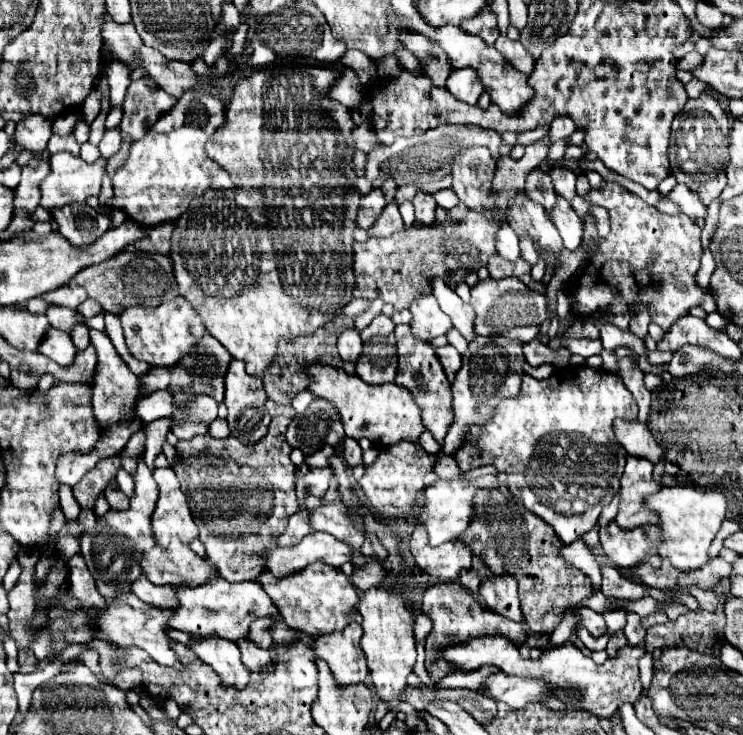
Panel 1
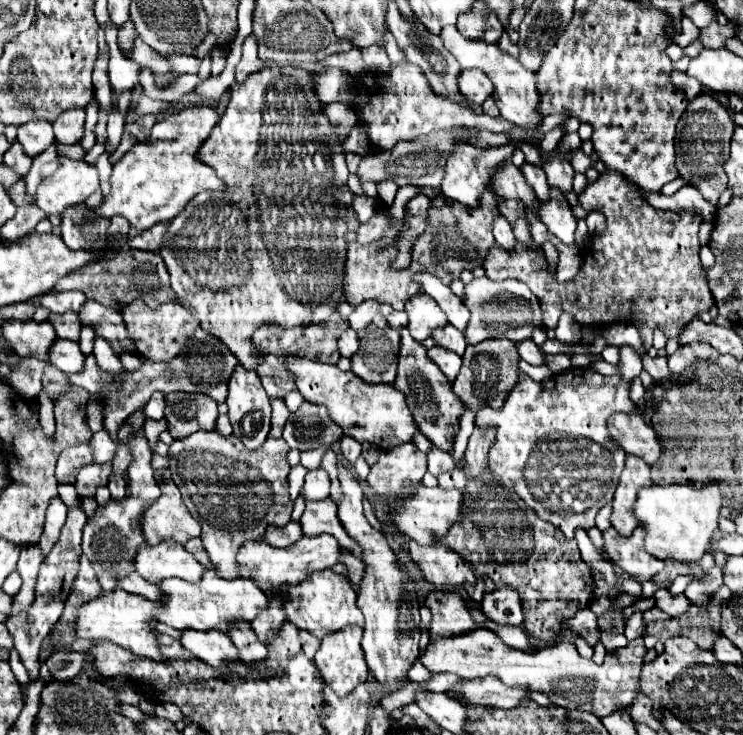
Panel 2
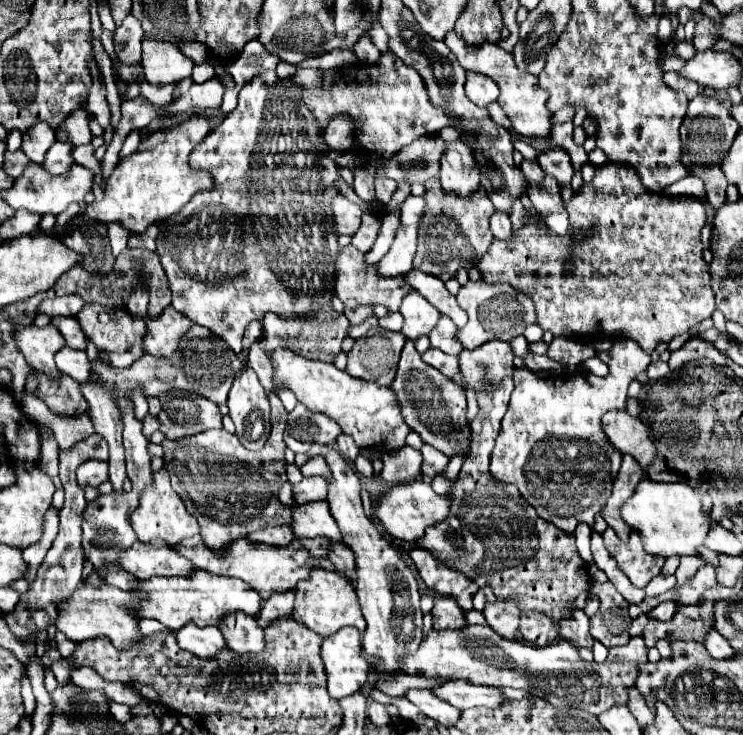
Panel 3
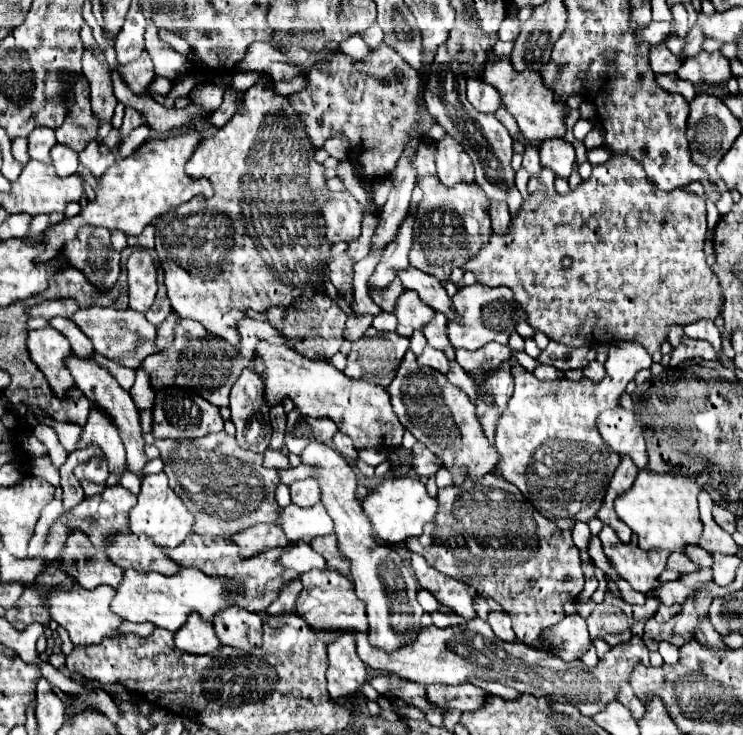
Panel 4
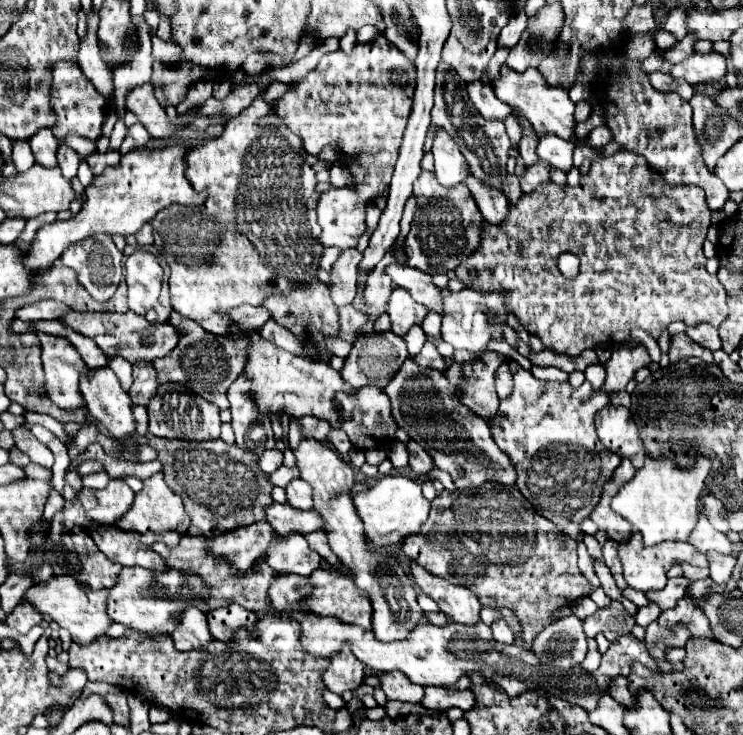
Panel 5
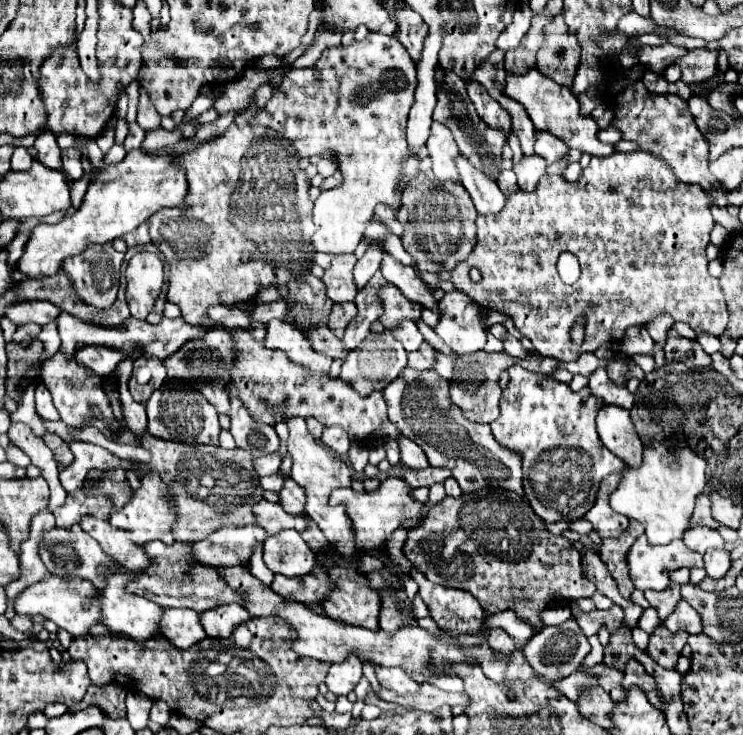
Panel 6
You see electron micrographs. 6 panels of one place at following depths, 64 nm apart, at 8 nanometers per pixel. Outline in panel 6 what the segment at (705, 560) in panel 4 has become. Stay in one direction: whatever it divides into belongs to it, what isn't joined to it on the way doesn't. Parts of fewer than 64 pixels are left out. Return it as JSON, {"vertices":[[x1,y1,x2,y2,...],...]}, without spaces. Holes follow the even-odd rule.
{"vertices":[[636,540,630,548,628,570,634,588,638,590,664,590,668,586,668,572,676,568,702,568,702,554,688,550,682,540,672,540,666,546,650,546,646,540]]}

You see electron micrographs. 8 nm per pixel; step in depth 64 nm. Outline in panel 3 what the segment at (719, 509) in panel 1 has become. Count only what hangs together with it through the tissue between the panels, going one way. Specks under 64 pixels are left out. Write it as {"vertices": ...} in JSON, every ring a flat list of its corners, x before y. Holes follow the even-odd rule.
{"vertices":[[644,480,622,506,622,518,640,532,644,550,652,556,698,556,698,546,710,530,710,512,702,510,704,492,688,484,656,484]]}

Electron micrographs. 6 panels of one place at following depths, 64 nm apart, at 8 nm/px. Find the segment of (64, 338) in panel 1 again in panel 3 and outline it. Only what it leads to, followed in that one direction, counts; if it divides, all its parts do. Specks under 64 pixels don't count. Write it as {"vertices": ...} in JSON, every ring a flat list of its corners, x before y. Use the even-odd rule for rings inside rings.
{"vertices":[[64,346,62,350,56,352,54,356,56,360,56,366,72,376,76,382,88,382,88,376,90,376,90,360,86,358,86,354,82,350,74,350,70,346]]}

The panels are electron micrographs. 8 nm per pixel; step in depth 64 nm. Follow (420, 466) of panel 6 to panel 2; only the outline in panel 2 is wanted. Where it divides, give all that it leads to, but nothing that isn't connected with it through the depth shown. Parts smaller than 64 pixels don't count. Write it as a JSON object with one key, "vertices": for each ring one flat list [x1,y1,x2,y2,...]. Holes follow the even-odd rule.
{"vertices":[[438,448,430,450,430,454,428,454,428,472,434,474,434,476,438,476,442,472,448,472,448,468,454,470,452,454,444,452,444,450,438,450]]}

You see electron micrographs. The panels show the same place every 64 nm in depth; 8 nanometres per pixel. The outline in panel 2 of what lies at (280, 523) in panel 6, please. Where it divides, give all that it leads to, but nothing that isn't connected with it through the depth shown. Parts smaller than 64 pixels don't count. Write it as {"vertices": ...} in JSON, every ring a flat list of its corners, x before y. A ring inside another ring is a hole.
{"vertices":[[320,500,320,502,306,502,306,510,300,518,300,524,304,524,304,534,306,536,318,536,318,534,332,534,340,546,348,548,356,558,362,558,362,550,358,546,356,540,352,540,348,536,348,532,344,530,340,518,338,518,338,510,336,510,336,502,334,500]]}

